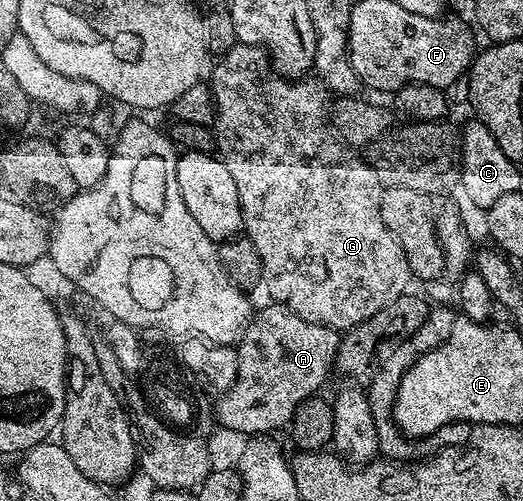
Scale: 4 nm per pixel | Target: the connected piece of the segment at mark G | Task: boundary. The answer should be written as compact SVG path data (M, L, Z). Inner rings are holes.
M244 42L232 44L218 55L215 67L211 70L211 82L209 89L215 107L213 119L213 133L215 135L215 150L218 157L222 158L225 168L229 168L229 176L233 176L233 184L237 184L237 194L241 200L243 212L243 230L246 237L251 239L253 248L261 255L261 268L263 269L262 285L267 286L271 293L270 301L280 306L287 306L301 317L311 322L320 322L323 326L329 326L332 330L346 332L352 326L369 320L381 308L385 308L397 296L408 293L410 282L413 282L413 275L405 252L401 244L389 232L385 220L381 220L381 200L383 199L384 183L380 182L375 169L367 163L366 157L359 158L352 147L344 144L333 133L329 125L329 102L327 97L329 91L322 82L318 80L292 80L279 73L275 69L270 54L261 46L250 46Z

